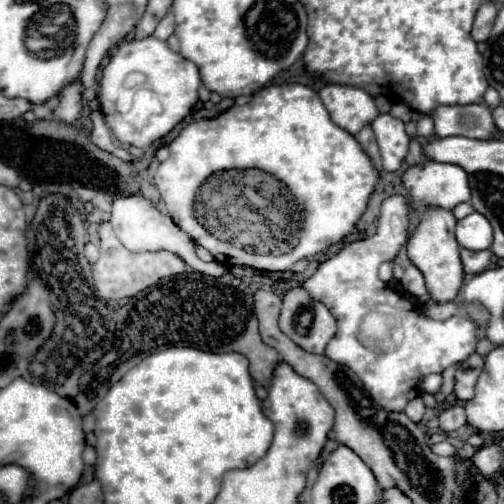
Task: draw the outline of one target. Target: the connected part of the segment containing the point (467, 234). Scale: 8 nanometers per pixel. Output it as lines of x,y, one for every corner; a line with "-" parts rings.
471,213
465,219
457,221
457,229
455,229
455,237
457,243
465,249
471,251
483,251
491,247
493,241
493,229
491,223
487,221
487,217
483,217
481,213

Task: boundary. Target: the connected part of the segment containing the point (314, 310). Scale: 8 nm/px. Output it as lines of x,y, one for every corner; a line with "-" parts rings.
297,287
283,297
279,329
301,349
321,355
329,339
335,335
337,325
323,303
313,301
307,291

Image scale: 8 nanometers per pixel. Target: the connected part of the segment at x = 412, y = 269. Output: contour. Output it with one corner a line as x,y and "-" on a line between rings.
409,265
409,267
405,269
405,277
401,279
401,283
403,283
403,287
405,287
411,295
415,295
415,297
421,297
421,295
427,293
423,273
421,273
415,265

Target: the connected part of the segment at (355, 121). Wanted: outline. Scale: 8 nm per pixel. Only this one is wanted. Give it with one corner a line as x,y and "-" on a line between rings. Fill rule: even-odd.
327,83
321,87
319,97
327,107
331,119
353,135
357,135
365,123
373,121
379,115
373,97
359,87

